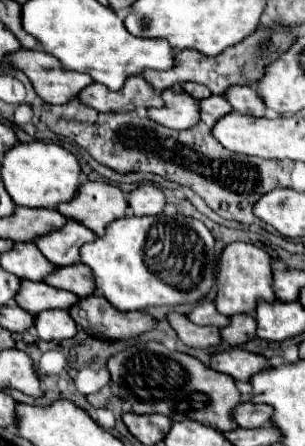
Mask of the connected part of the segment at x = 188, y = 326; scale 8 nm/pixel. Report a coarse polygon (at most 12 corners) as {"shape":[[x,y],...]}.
{"shape":[[170,311],[170,327],[188,347],[216,347],[214,325],[194,325],[186,315]]}

